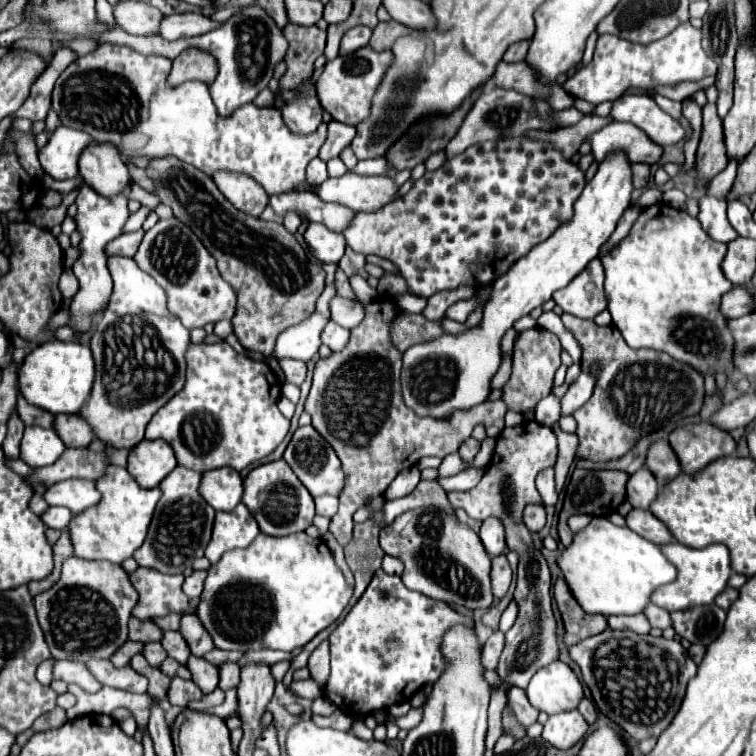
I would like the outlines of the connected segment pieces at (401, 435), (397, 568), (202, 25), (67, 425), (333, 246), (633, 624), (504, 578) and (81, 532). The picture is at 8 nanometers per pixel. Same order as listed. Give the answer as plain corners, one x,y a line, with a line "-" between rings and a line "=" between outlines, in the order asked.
378,296
364,304
364,312
366,316
352,328
346,348
316,362
312,390
306,400
312,426
332,444
346,474
346,484
340,492
340,508
330,522
330,532
342,546
352,540
352,514
364,506
366,498
380,496
398,472
416,466
420,458
444,458
456,452
458,446
470,438
476,424
484,424
488,436
496,438
504,428
504,414
508,410
504,402
494,400
470,410
456,410
444,420
416,416
402,400
402,352
398,352
390,338
392,320
400,314
398,304
394,298
=
384,556
382,568
384,568
384,572
388,572
388,574
398,574
398,576
400,576
402,570
404,570
404,566
400,564
400,560
394,558
394,556
=
188,12
188,14
172,14
164,16
160,26
158,26
158,36
164,40
178,40
178,38
190,38
190,36
200,36
216,28
218,24
212,22
210,18
198,14
198,12
=
80,414
56,416
54,430
68,448
86,448
94,440
92,426
=
312,222
304,232
304,240
312,256
316,256
324,264
338,264
340,258
344,256
344,248
346,248
344,236
330,232
324,224
=
634,614
634,616
608,616
608,626
612,630
632,630
636,634
648,634
650,624
644,614
=
506,556
492,558
490,578
492,578
492,592
500,600
508,592
508,586
510,586
510,580
512,580
512,570
510,570
=
110,466
106,474
96,480
96,488
102,494
102,500
96,506
76,514
68,524
68,532
74,544
74,556
84,560
108,560
112,564
122,564
126,558
134,556
140,544
144,544
148,524
162,492
160,488
140,488
128,474
128,470
120,466

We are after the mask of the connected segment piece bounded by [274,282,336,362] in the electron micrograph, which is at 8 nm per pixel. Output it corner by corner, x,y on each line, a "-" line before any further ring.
328,284
322,292
322,296
318,298
316,304
316,312
308,318
308,322
302,322
298,326
288,328
284,334
278,336
276,340
276,352
274,358
298,358
308,362
314,354
318,354
320,348
320,332
324,328
324,324
330,318
330,310
328,310
328,300
336,294
336,284

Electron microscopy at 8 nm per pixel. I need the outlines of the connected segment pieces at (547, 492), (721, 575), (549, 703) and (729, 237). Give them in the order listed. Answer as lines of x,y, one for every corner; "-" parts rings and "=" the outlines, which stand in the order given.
544,468
544,472
538,474
536,478
536,488
544,500
546,506
554,506
556,504
556,490
554,490
554,470
552,468
=
672,542
672,544
664,544
660,548
662,548
664,556
678,568
678,578
676,578
676,582
658,588
652,594
652,604
666,608
668,612
686,610
686,608
694,608
694,606
706,606
706,604
712,604
716,600
716,596
728,586
732,568
730,568
728,548
724,548
724,544
712,544
708,548
694,550
694,548
678,544
678,542
=
554,660
532,676
526,696
536,710
556,714
576,708
584,696
584,690
572,668
560,660
=
706,196
698,200
700,204
700,214
698,220
702,224
702,228
718,242
732,242
738,234
736,230
730,226
728,218
726,218
726,200
724,198
716,198
716,196

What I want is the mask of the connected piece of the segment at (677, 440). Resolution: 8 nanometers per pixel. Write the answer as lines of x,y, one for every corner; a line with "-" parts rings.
708,422
676,428
670,434
670,446
686,474
696,474
714,460
736,452
734,438

